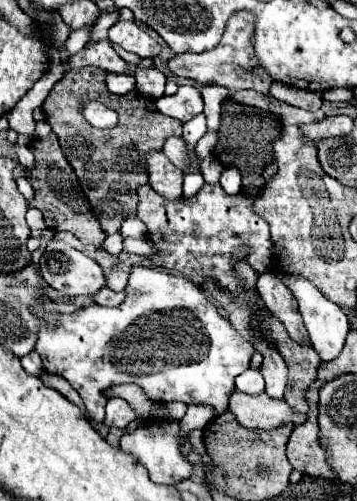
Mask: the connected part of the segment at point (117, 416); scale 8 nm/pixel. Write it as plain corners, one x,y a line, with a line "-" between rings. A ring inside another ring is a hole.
112,397
108,403
106,403
106,419
104,419
104,425
106,427
120,427
120,429
126,429
130,425
130,421
134,421
136,415
132,411
132,407
124,401
124,399
118,399
118,397

